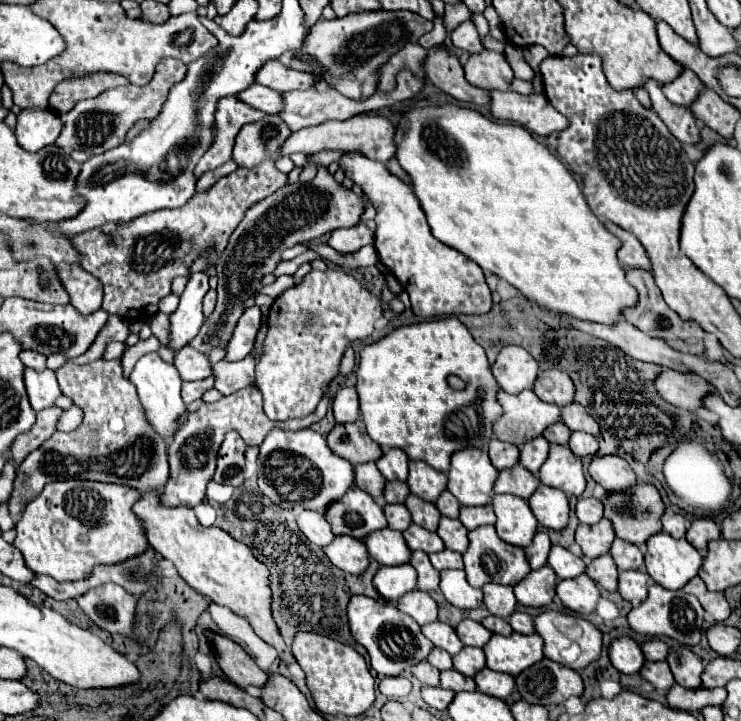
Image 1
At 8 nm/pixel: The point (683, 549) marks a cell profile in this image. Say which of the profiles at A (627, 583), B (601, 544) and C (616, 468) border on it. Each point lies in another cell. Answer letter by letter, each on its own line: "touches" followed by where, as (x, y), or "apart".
A: touches (648, 575)
B: apart
C: apart

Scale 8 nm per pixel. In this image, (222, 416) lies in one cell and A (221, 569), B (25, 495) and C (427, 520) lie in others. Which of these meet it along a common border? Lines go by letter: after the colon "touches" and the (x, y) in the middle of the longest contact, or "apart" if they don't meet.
A: touches (172, 506)
B: touches (168, 463)
C: apart

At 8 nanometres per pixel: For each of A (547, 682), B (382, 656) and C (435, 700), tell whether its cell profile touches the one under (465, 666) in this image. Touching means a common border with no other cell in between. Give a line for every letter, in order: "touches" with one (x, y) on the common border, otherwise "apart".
A: apart
B: apart
C: apart

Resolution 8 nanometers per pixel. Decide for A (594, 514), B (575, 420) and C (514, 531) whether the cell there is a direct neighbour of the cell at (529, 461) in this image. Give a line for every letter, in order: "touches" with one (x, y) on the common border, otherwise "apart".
A: apart
B: apart
C: apart

